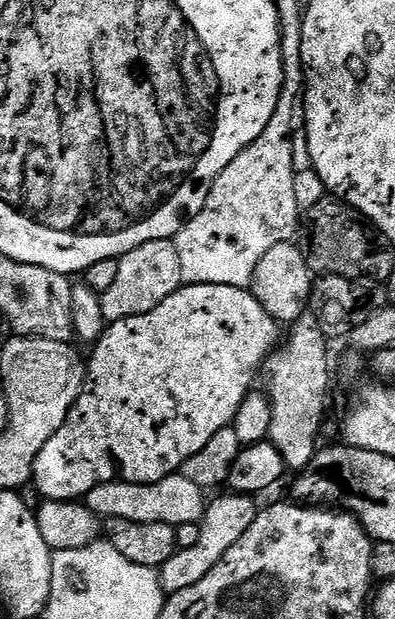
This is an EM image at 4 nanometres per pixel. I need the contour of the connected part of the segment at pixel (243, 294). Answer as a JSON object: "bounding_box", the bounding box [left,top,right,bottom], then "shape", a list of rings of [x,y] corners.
{"bounding_box":[33,285,279,501],"shape":[[[182,285],[160,307],[152,307],[144,315],[129,317],[123,321],[116,321],[106,326],[106,332],[93,346],[94,354],[88,357],[88,388],[74,401],[70,413],[64,419],[60,431],[44,443],[44,451],[36,455],[34,464],[33,488],[38,488],[39,498],[48,501],[77,501],[85,498],[92,491],[92,487],[103,485],[115,478],[127,481],[133,485],[147,485],[156,483],[165,477],[171,477],[179,472],[186,460],[192,459],[206,443],[222,428],[229,426],[238,414],[240,403],[251,392],[254,376],[259,376],[264,362],[270,356],[272,350],[279,344],[279,322],[273,321],[260,307],[260,303],[254,298],[249,288],[237,289],[227,285]]]}

